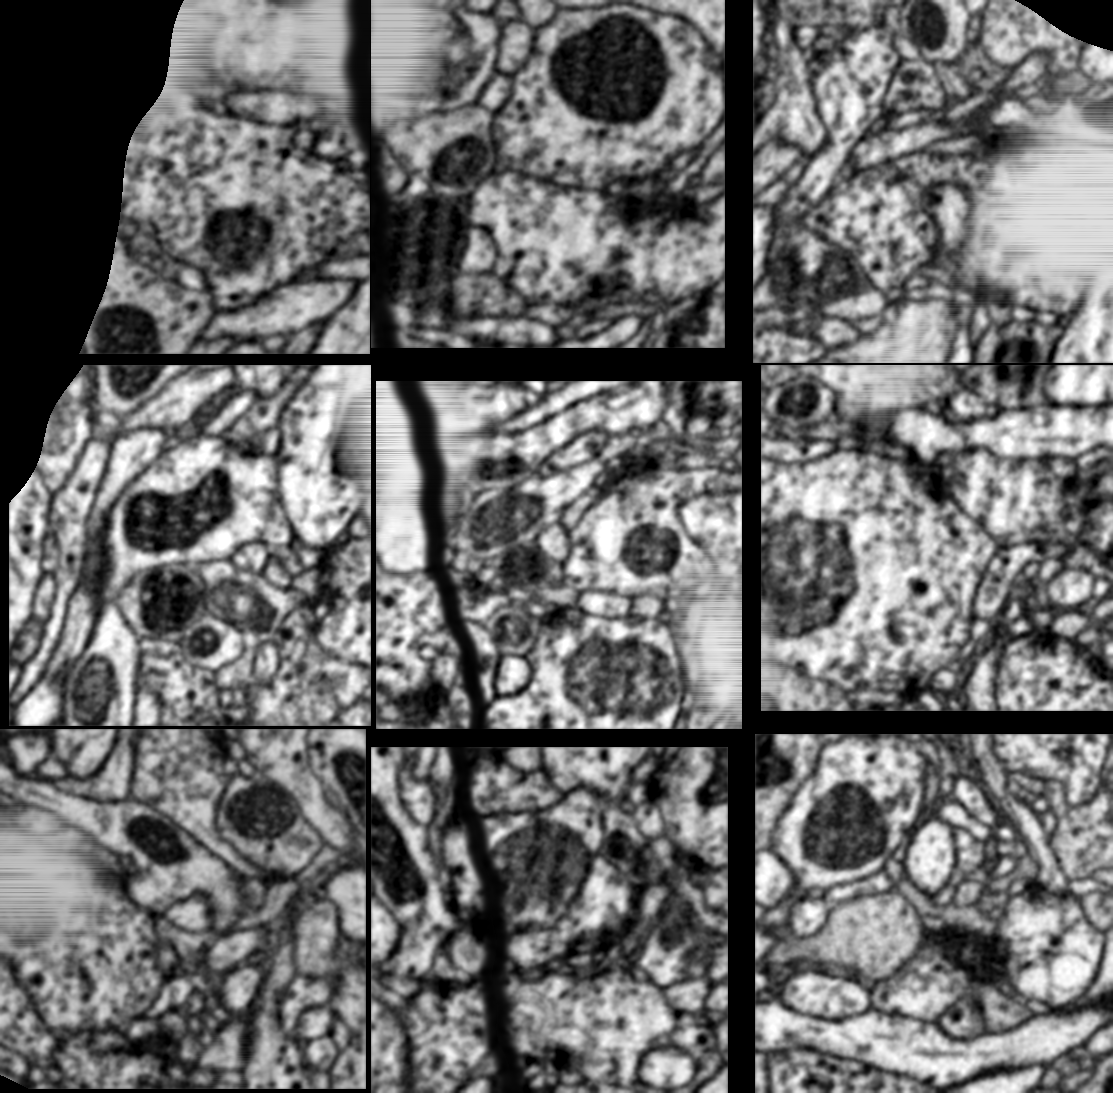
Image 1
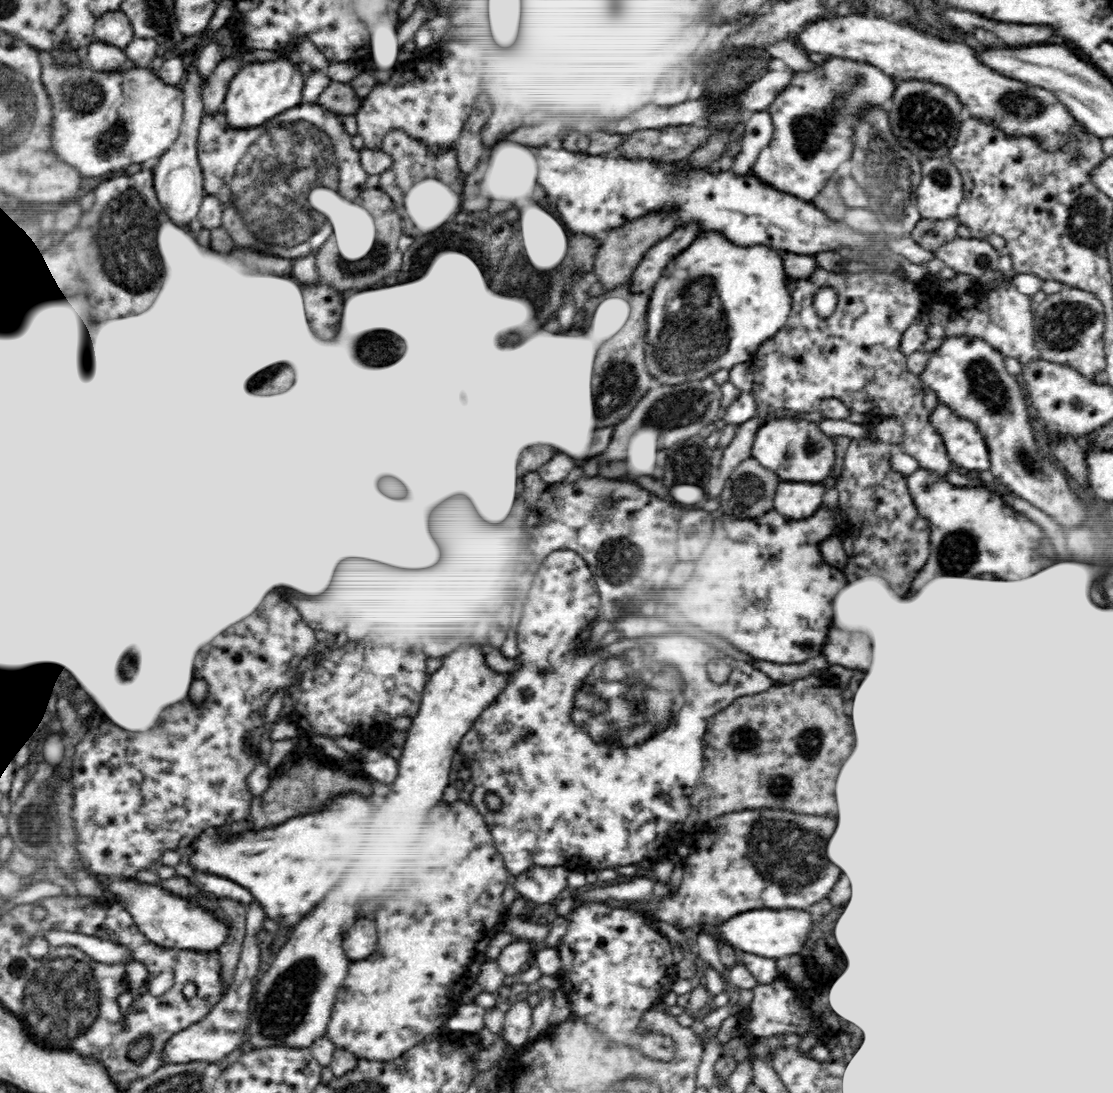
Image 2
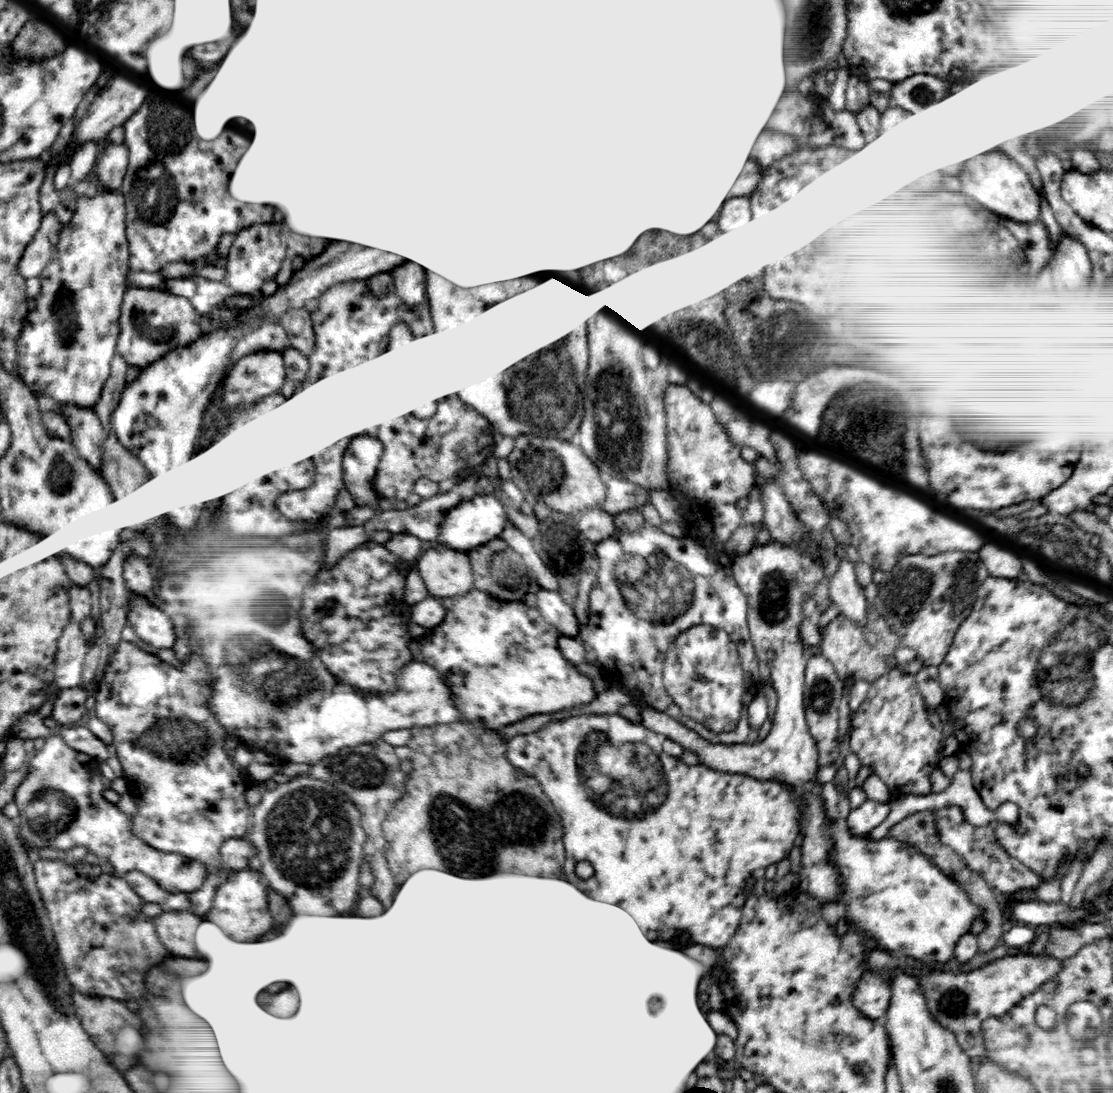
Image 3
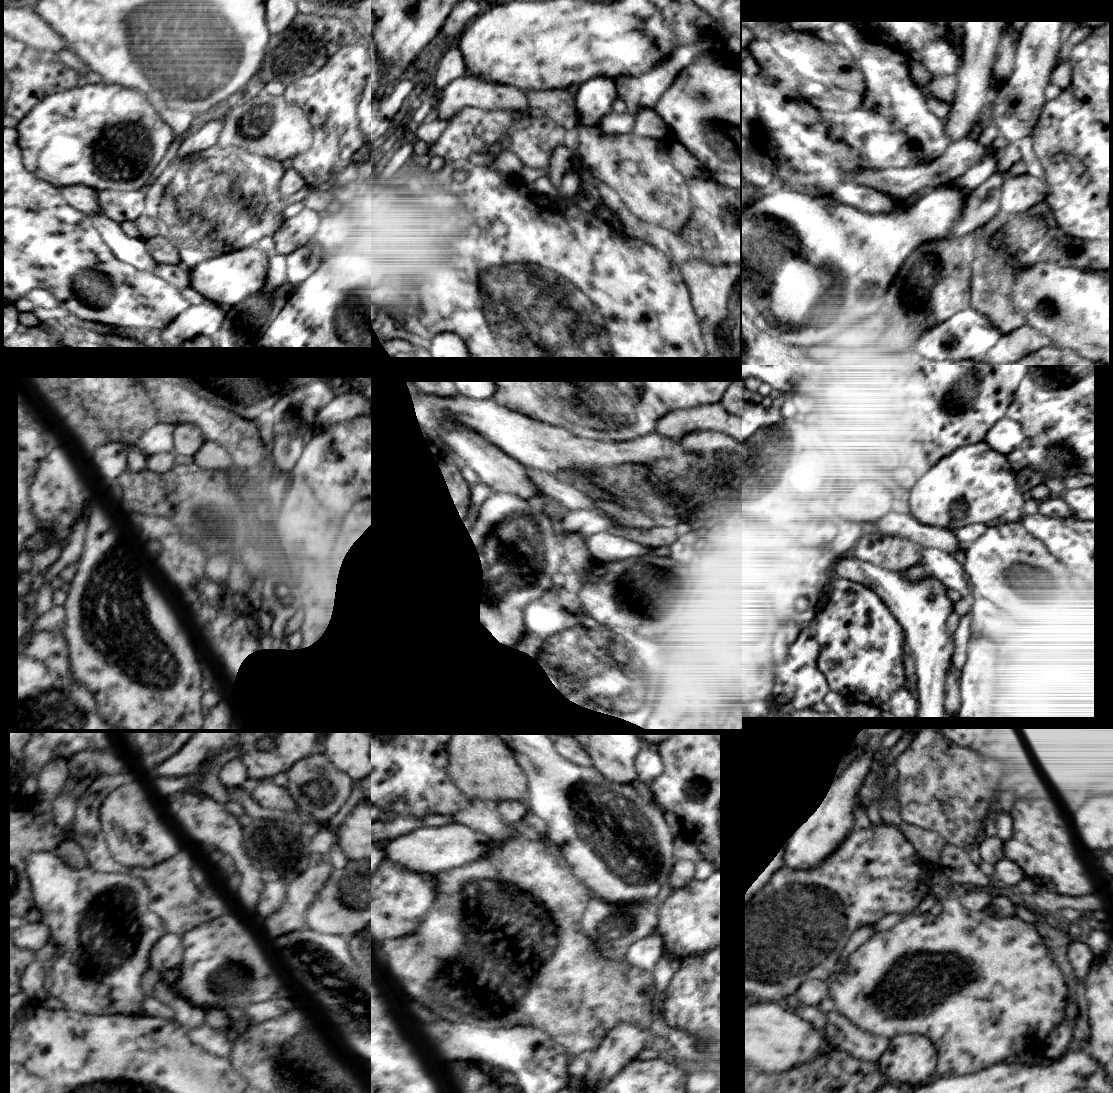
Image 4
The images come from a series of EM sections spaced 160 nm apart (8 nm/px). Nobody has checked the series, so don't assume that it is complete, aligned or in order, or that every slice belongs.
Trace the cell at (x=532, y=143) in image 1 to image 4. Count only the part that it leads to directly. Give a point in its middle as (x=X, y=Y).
(x=98, y=137)

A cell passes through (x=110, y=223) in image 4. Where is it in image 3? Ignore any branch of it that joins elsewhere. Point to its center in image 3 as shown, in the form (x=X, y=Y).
(x=1071, y=271)

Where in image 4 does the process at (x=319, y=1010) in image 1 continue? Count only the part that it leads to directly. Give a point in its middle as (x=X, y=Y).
(x=1003, y=435)

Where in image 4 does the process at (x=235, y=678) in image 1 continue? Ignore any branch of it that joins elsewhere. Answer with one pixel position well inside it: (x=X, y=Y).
(x=963, y=155)

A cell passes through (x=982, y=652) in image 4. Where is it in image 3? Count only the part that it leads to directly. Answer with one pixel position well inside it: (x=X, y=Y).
(x=256, y=254)

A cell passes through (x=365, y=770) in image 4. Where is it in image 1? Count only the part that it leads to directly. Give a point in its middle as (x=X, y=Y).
(x=513, y=675)

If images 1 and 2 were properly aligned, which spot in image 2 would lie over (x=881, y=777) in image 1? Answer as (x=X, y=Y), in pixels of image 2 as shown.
(x=735, y=866)

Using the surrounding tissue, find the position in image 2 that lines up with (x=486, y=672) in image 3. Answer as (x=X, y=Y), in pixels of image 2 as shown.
(x=770, y=594)

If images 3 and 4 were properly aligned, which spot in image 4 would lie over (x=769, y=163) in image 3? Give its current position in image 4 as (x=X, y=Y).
(x=61, y=484)

